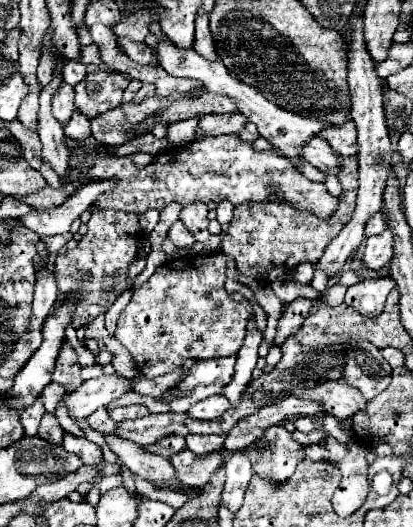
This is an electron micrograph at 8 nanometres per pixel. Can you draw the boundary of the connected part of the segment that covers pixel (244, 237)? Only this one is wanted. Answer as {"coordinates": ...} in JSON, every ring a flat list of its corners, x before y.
{"coordinates":[[341,157,337,171,343,195,339,197,339,207,331,219,319,219,311,211,301,211,289,201,277,197,277,185,269,185,271,199,263,203,241,203,233,211,231,227,221,241,221,249,237,263,239,271,247,277,265,281,275,281,277,277,287,277,299,263,313,263,323,255,327,243,341,231,341,227,351,219,357,197,357,157]]}

